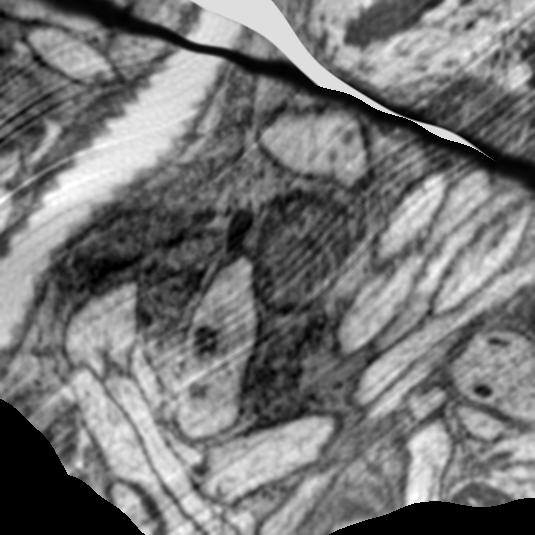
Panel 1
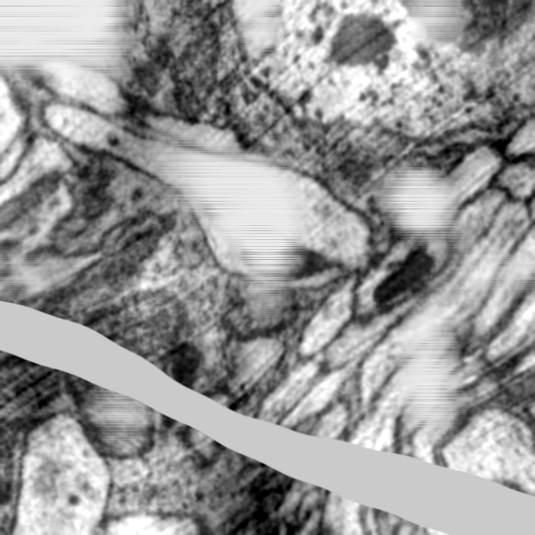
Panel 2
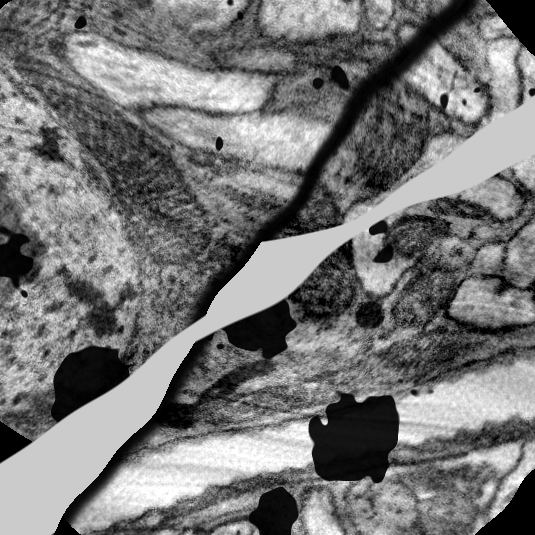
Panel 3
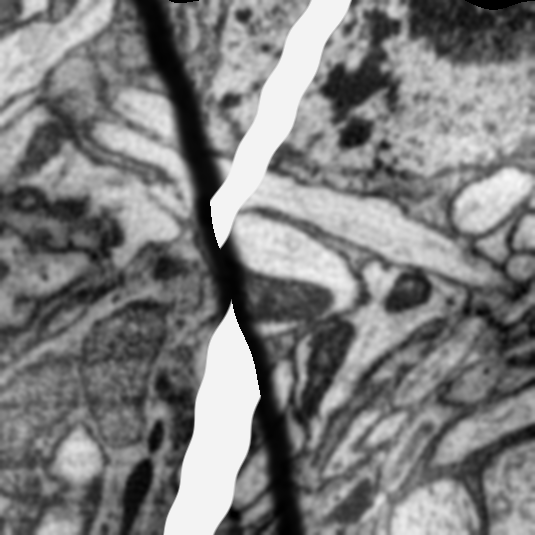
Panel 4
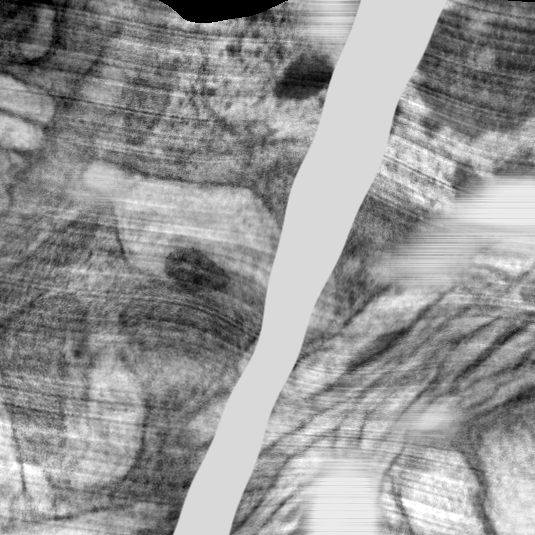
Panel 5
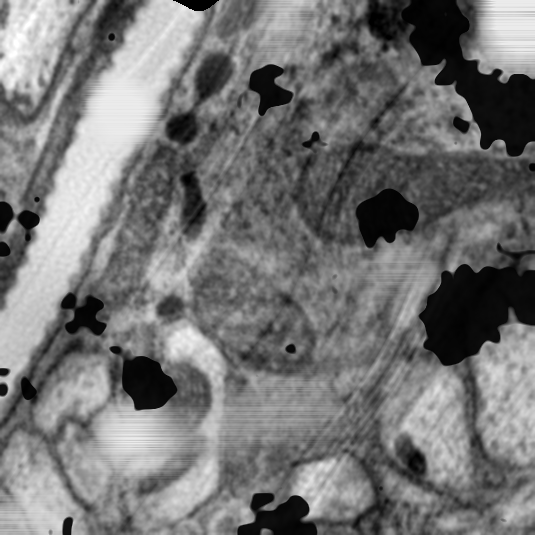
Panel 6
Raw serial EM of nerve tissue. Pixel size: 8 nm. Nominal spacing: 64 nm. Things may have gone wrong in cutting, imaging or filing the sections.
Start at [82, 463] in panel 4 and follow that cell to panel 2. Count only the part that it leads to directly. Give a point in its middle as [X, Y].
[64, 475]

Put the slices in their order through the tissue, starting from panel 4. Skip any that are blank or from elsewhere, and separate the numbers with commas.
4, 2, 5, 1, 3, 6

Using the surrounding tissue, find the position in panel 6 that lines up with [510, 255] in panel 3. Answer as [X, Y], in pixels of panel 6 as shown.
[102, 466]

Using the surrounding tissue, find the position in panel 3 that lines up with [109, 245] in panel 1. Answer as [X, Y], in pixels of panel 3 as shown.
[467, 344]

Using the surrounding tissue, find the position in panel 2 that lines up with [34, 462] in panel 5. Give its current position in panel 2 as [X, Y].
[119, 459]

